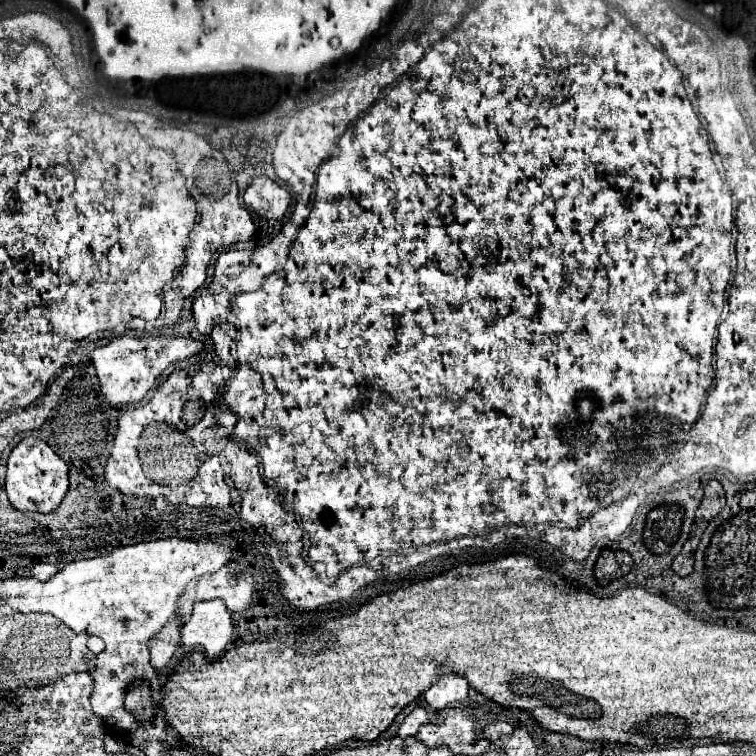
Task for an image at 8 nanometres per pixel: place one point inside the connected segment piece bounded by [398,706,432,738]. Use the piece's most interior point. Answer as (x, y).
(418, 716)

